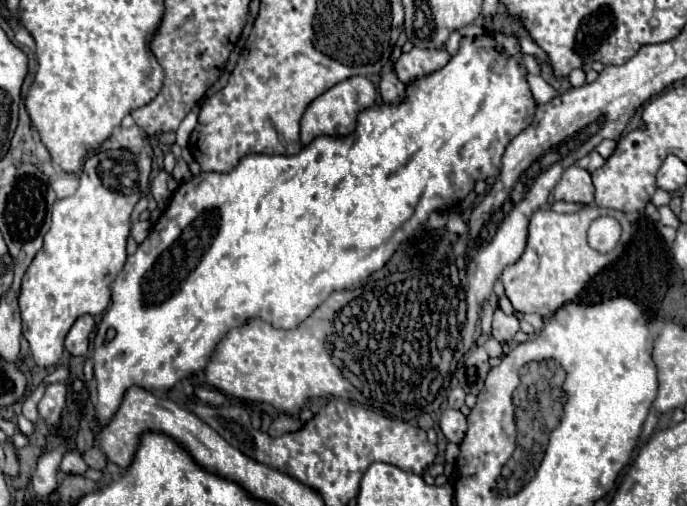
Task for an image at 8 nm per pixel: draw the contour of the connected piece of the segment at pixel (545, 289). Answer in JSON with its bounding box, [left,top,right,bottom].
[502,205,634,317]

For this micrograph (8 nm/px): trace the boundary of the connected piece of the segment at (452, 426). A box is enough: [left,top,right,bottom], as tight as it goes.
[440,409,468,443]

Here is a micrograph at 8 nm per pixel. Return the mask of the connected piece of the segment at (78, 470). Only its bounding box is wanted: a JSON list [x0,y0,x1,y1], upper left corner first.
[60,451,88,475]

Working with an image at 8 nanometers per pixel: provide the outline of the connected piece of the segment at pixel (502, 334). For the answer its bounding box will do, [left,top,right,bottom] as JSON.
[492,309,520,341]

